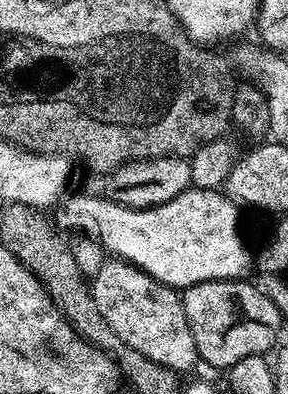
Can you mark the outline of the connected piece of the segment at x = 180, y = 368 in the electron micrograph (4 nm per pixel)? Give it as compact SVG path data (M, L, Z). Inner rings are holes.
M108 258L100 274L92 280L92 291L100 314L104 314L112 330L116 330L132 350L140 350L144 358L152 358L152 362L160 362L160 366L179 374L185 374L193 364L199 363L179 289L160 283L126 260Z

